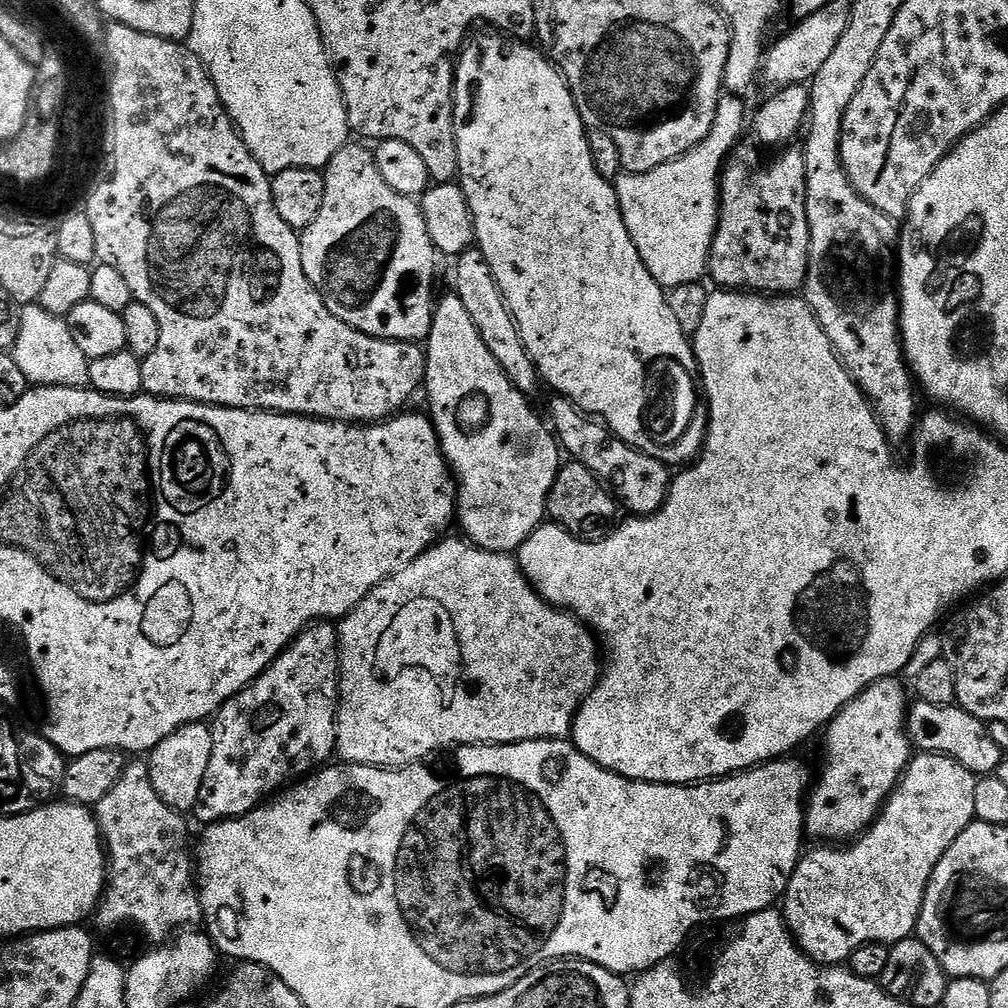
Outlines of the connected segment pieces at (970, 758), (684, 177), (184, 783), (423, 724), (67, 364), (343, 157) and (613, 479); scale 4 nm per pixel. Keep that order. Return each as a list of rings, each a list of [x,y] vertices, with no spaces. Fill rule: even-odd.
[[[917,699],[909,707],[906,727],[913,749],[921,753],[933,752],[939,756],[954,758],[977,778],[993,775],[996,767],[1006,759],[1005,749],[1000,748],[994,738],[990,738],[988,724],[956,704],[934,706],[930,702]]]
[[[721,95],[714,122],[710,126],[710,134],[698,142],[686,154],[666,162],[662,166],[654,166],[654,170],[645,172],[624,172],[616,177],[614,187],[618,206],[622,210],[622,222],[626,222],[626,230],[638,246],[639,257],[660,286],[666,290],[684,286],[700,279],[707,273],[712,251],[712,239],[720,219],[720,177],[726,168],[728,155],[732,147],[746,132],[746,116],[744,120],[744,104],[739,95]]]
[[[204,722],[187,724],[162,738],[162,742],[158,742],[146,760],[150,782],[154,790],[158,790],[158,798],[181,814],[191,813],[198,802],[202,778],[206,778],[206,766],[210,766],[211,753],[212,730]]]
[[[464,538],[448,539],[433,544],[401,572],[383,580],[352,612],[339,621],[340,683],[336,709],[336,752],[341,761],[370,764],[374,768],[404,768],[461,744],[517,744],[527,740],[565,739],[572,731],[572,723],[576,720],[576,711],[581,701],[592,691],[602,674],[602,656],[592,629],[571,612],[549,604],[538,595],[524,577],[515,555],[477,548]]]
[[[39,303],[25,304],[19,309],[16,340],[10,349],[18,370],[26,374],[29,385],[41,388],[83,388],[88,384],[88,359],[70,338],[68,321],[40,307]]]
[[[345,144],[323,169],[322,210],[318,210],[318,218],[300,236],[302,270],[306,270],[306,278],[324,299],[330,314],[342,318],[346,326],[354,326],[354,330],[379,340],[424,342],[432,329],[432,279],[436,276],[438,253],[426,230],[419,203],[390,190],[386,178],[378,174],[375,155],[360,144]]]
[[[553,395],[551,399],[547,419],[561,449],[567,455],[569,452],[572,455],[569,457],[575,463],[586,466],[586,470],[595,474],[610,489],[613,497],[623,507],[625,504],[629,508],[629,513],[650,516],[664,505],[668,498],[668,486],[673,478],[669,465],[619,440],[599,420],[585,416],[567,396]]]

